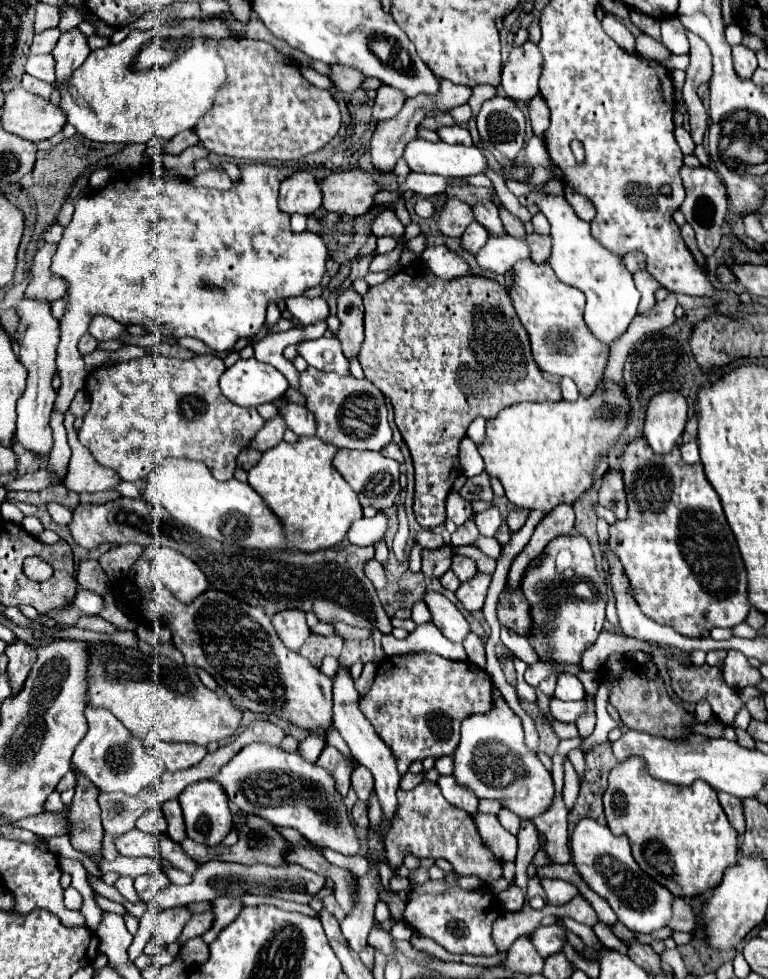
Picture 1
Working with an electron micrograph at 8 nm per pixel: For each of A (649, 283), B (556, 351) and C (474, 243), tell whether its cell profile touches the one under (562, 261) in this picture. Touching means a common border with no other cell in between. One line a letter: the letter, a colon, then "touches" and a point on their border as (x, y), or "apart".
A: touches (637, 291)
B: touches (584, 303)
C: apart

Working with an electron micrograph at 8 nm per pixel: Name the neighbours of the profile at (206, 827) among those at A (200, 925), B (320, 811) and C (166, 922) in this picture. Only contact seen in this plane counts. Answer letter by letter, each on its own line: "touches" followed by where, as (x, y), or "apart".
A: apart
B: touches (221, 788)
C: apart

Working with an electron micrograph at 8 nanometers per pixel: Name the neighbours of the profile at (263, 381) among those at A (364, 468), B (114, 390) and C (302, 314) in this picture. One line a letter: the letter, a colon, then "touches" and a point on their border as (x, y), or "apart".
A: apart
B: touches (226, 397)
C: apart

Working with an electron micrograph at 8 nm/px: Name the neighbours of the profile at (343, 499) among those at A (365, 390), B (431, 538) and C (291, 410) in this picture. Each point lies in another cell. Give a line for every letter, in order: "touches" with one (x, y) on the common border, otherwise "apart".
A: touches (325, 442)
B: apart
C: touches (307, 435)

